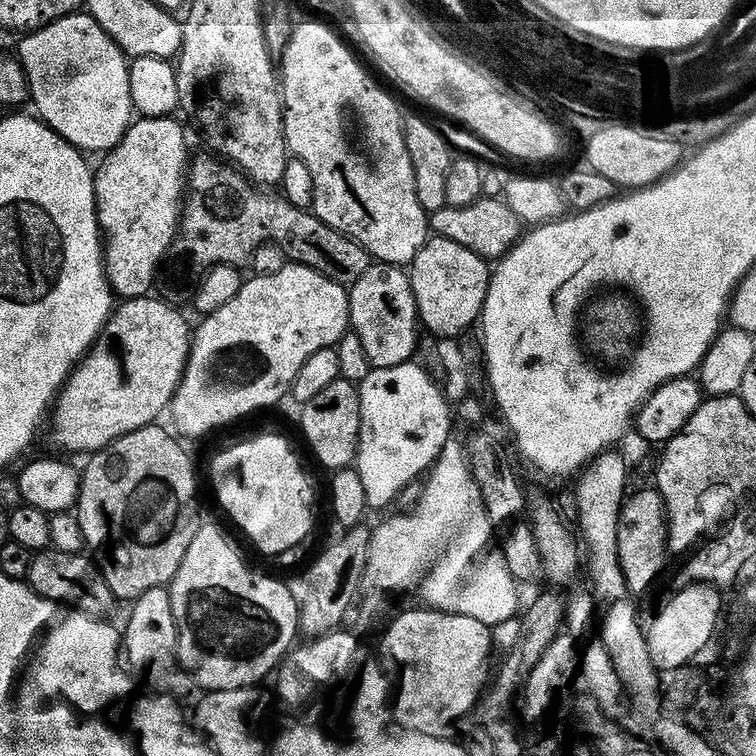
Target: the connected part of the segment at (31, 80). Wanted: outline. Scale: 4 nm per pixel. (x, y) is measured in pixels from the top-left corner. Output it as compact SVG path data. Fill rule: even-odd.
M77 10L23 33L19 40L18 59L24 71L24 84L36 107L35 115L85 154L103 154L114 147L132 123L134 109L130 98L129 57L108 37L106 30L102 30L102 26L98 26L98 22L87 11Z

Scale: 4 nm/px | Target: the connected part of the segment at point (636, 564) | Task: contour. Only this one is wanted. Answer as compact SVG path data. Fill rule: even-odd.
M655 487L640 488L620 505L618 518L618 562L628 583L629 593L644 592L660 576L664 563L669 563L668 515L664 500Z

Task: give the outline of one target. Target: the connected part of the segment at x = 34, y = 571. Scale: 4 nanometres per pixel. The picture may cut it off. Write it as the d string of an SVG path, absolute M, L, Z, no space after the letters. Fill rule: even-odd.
M51 546L37 551L30 562L26 583L44 600L54 600L61 606L85 612L88 616L111 617L111 612L118 606L117 596L106 582L97 561L91 555L84 555L83 551L57 552Z

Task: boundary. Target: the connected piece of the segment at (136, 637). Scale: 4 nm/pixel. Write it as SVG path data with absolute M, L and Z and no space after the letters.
M167 587L146 590L131 605L132 613L128 616L128 625L122 628L122 644L140 664L149 664L148 672L157 684L157 689L172 690L183 682L184 676L176 672L176 643L180 640L181 629L178 627L178 617L172 609L172 594Z

